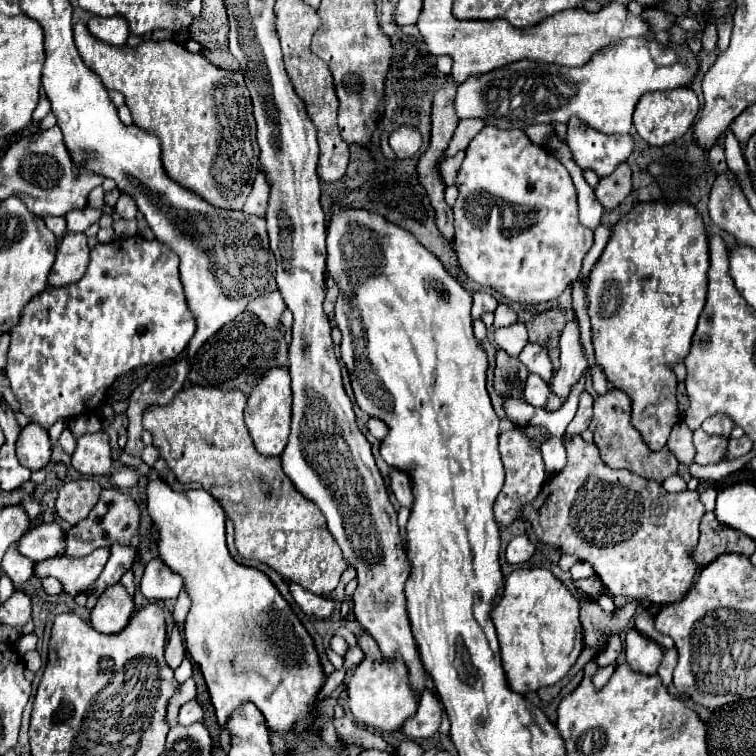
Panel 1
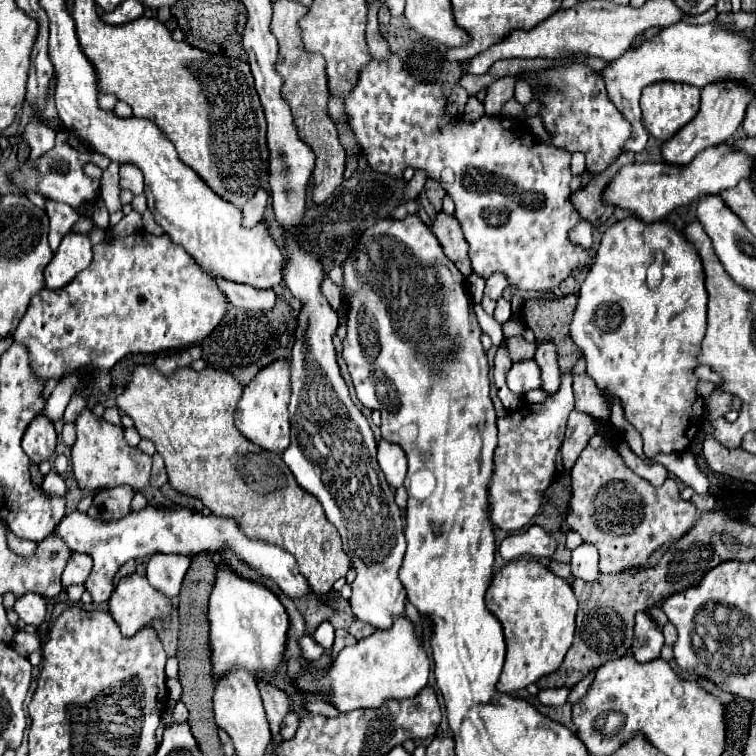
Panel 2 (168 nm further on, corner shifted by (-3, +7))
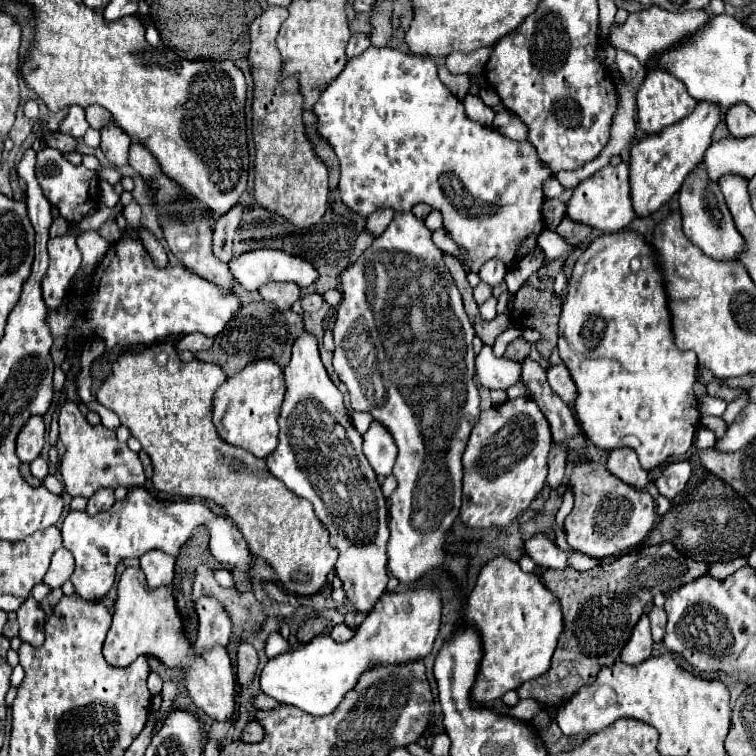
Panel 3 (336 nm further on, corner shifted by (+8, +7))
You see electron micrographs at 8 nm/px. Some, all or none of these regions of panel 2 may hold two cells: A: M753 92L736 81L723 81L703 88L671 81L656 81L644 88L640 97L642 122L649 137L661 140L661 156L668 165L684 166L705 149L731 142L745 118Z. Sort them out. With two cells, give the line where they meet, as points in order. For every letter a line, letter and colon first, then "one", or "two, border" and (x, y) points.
A: two, border (702, 88), (700, 90), (699, 108), (696, 113), (672, 136), (662, 142)

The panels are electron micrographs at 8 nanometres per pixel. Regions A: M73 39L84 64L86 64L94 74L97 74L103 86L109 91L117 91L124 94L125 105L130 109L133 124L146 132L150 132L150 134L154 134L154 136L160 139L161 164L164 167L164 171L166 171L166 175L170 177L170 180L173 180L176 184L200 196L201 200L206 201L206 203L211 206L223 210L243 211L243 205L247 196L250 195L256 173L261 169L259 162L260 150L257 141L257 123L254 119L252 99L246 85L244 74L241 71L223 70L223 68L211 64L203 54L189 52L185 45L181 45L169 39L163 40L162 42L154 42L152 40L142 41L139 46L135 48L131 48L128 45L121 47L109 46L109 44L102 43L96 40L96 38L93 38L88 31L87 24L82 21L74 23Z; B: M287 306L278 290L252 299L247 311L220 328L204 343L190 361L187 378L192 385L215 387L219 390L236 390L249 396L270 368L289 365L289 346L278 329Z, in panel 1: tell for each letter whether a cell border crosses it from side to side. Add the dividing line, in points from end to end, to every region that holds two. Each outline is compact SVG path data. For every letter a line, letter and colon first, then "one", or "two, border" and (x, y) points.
A: one
B: two, border (247, 311), (251, 311), (267, 327), (277, 329)

